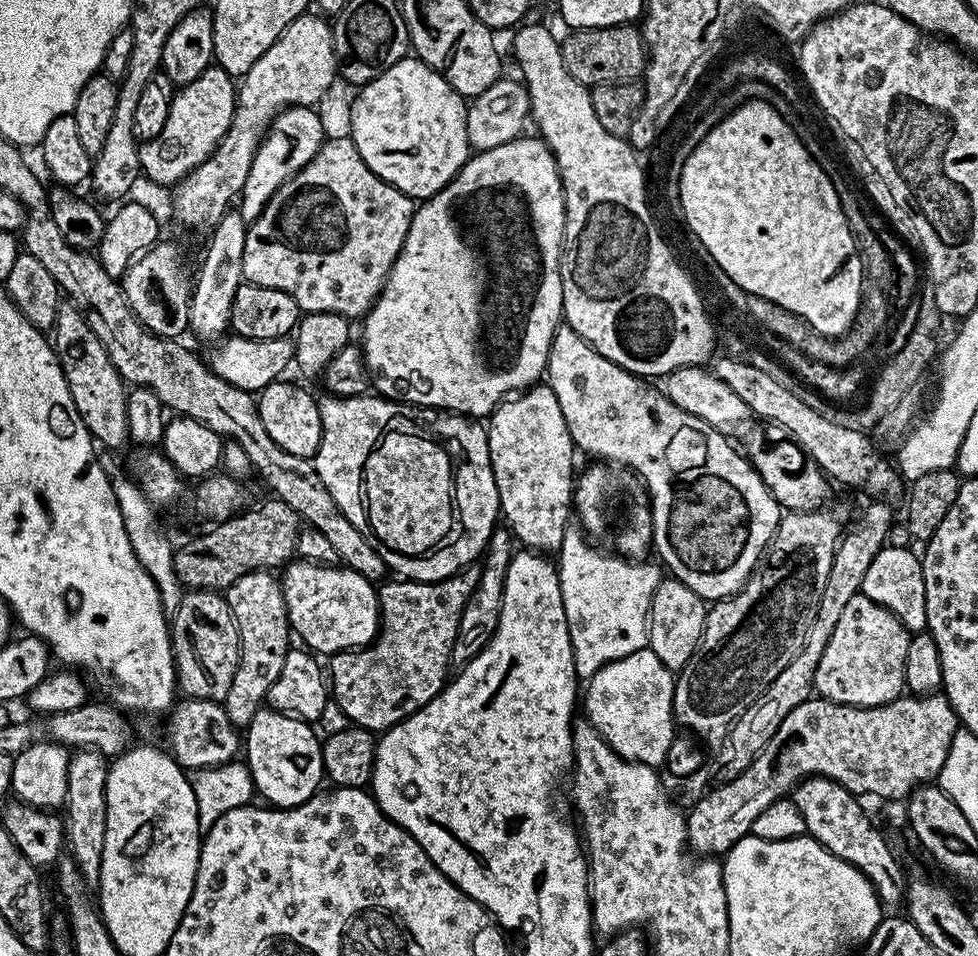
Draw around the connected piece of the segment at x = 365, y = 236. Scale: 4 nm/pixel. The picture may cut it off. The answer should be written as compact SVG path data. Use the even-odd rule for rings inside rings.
M347 135L336 136L333 140L332 137L325 139L324 144L318 150L318 154L314 154L311 162L299 168L269 198L266 206L258 214L258 218L247 225L246 246L242 250L244 280L249 284L266 286L267 288L282 290L286 294L290 294L290 298L294 298L294 302L300 307L301 313L304 314L309 312L333 312L339 316L347 316L349 318L355 318L355 316L357 318L363 317L368 309L371 308L376 297L380 295L380 291L384 289L384 279L394 266L394 262L406 242L406 234L410 230L413 211L414 201L412 197L402 194L402 190L398 190L394 186L390 186L382 178L378 178L378 174L374 174L374 170L370 170L370 166L366 166L366 162L362 162L362 154L358 154L358 146L354 146L352 139Z

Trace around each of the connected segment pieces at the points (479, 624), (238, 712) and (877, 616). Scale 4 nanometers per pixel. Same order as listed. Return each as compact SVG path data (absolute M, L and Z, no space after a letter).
M500 526L493 531L488 539L488 546L482 553L482 567L478 586L474 586L472 593L468 595L466 606L462 610L462 618L458 622L458 634L454 638L452 647L453 669L459 670L479 654L490 642L490 638L496 633L496 627L500 621L500 607L502 606L502 594L504 593L504 579L506 570L514 555L514 537L507 527Z
M268 570L251 572L238 578L238 582L234 582L226 590L226 599L232 607L232 617L240 639L240 661L238 670L234 670L230 694L226 694L222 703L230 722L238 730L247 729L254 714L267 701L270 686L278 682L278 674L290 651L290 625L284 590L281 581L272 576L275 575Z
M858 595L850 598L812 679L815 691L825 700L859 708L882 706L900 699L905 691L904 671L910 633L890 610L878 606L870 598Z

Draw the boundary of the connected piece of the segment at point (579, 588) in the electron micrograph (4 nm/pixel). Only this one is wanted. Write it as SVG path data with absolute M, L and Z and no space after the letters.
M570 526L564 531L558 553L560 589L562 606L566 610L566 626L572 643L576 675L581 681L591 680L594 674L598 674L598 670L602 670L602 666L648 647L648 611L652 608L654 590L660 584L662 572L655 563L644 563L648 562L633 562L593 546L582 535L579 527Z

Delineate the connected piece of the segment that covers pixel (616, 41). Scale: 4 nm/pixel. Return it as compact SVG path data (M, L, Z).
M619 24L609 28L582 28L569 31L567 35L560 45L562 62L566 62L566 70L570 70L572 77L580 84L618 84L636 82L643 77L646 49L639 27Z

